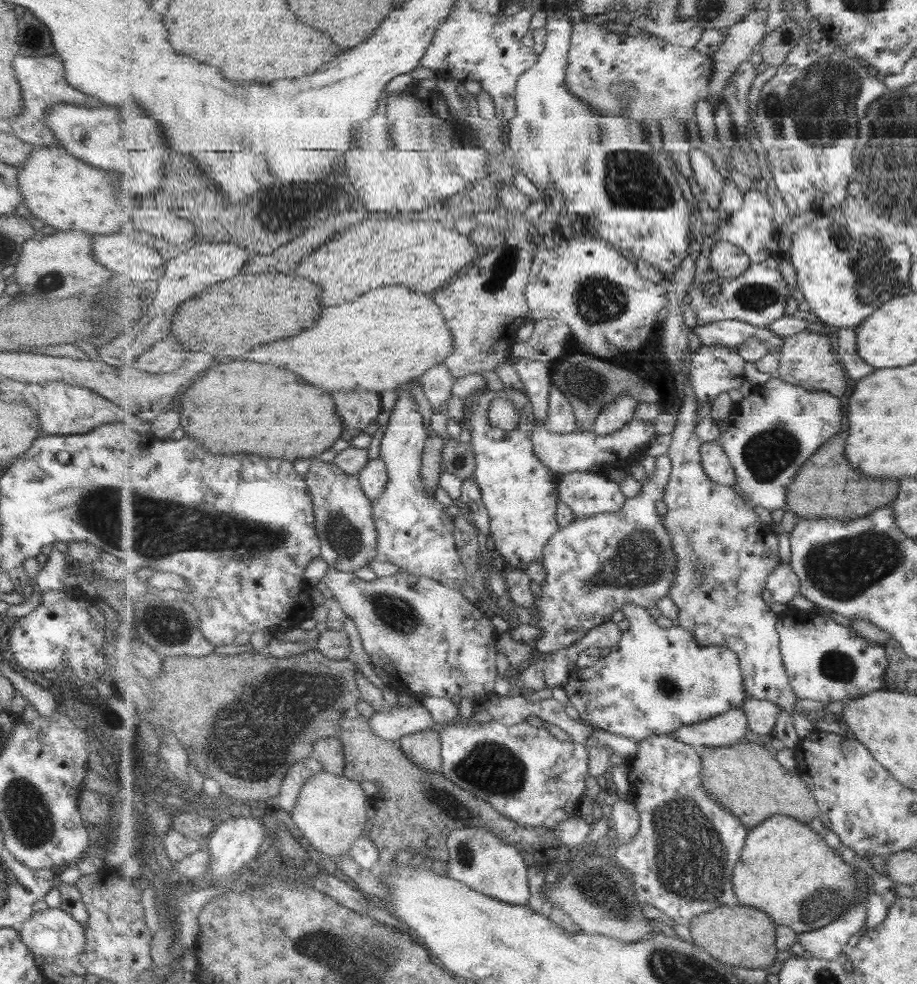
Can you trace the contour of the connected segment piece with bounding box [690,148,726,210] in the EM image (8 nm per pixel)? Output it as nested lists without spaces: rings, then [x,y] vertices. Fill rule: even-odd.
[[[693,148],[690,152],[694,179],[703,192],[705,201],[713,210],[719,210],[720,197],[725,188],[725,174],[715,168],[716,162],[708,152]]]

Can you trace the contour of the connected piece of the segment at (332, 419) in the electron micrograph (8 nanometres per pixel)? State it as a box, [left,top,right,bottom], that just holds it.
[181,360,345,461]

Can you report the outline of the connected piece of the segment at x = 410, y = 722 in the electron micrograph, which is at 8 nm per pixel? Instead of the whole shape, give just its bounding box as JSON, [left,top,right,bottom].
[369,703,437,740]

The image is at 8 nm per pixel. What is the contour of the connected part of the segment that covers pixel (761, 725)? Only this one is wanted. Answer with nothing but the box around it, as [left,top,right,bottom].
[741,697,783,737]

